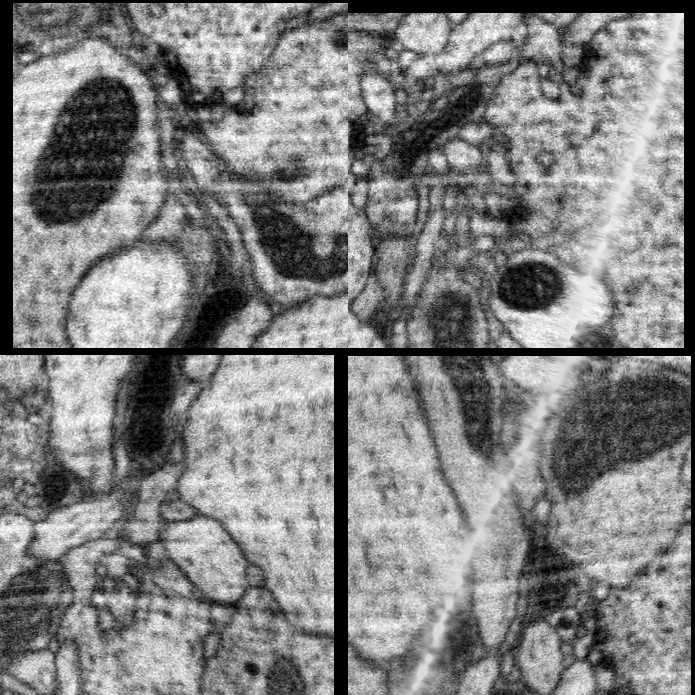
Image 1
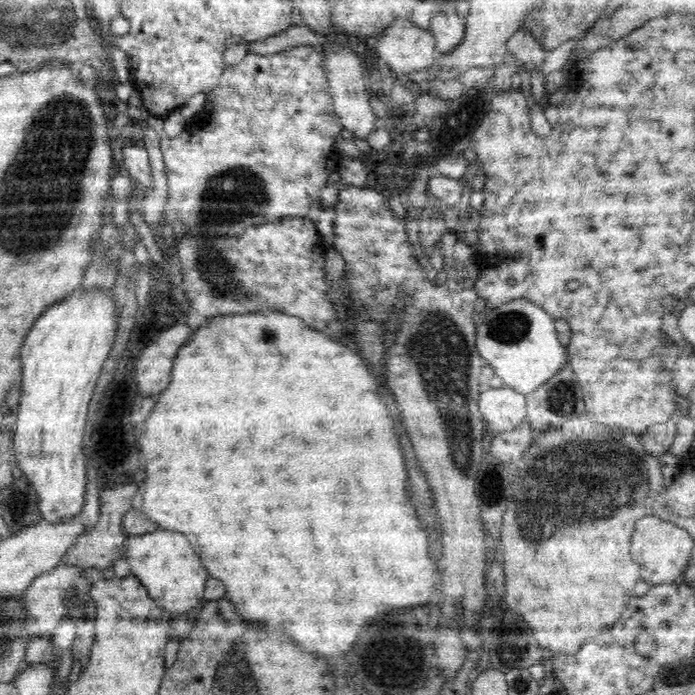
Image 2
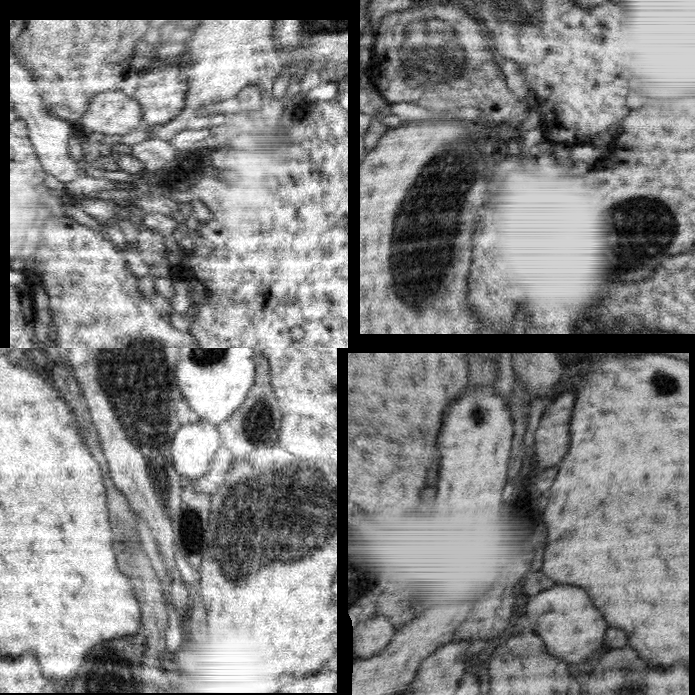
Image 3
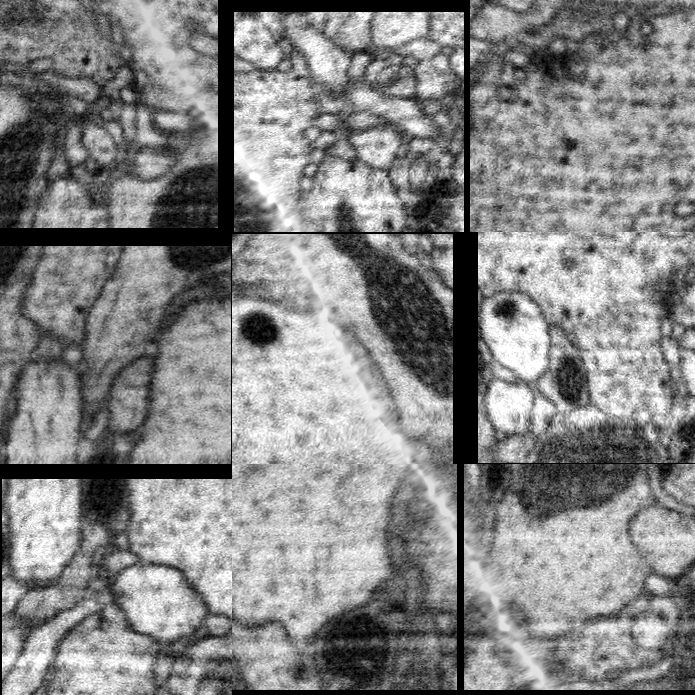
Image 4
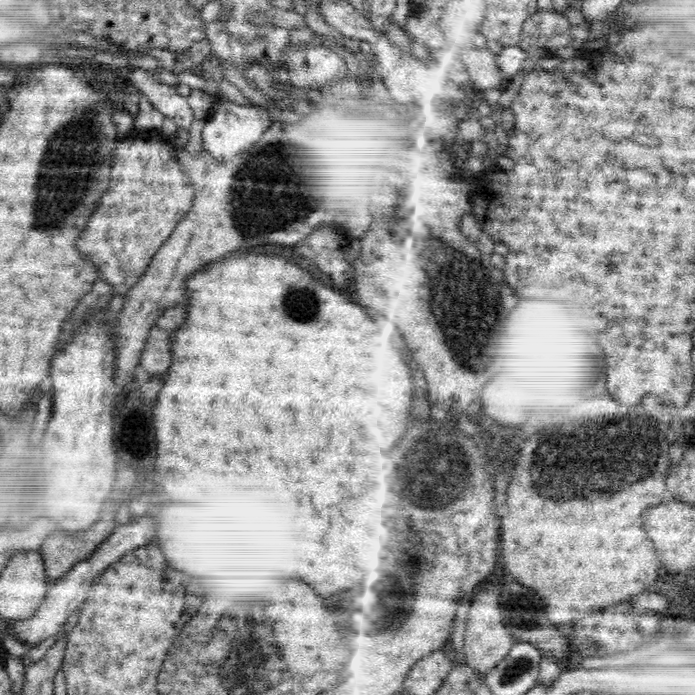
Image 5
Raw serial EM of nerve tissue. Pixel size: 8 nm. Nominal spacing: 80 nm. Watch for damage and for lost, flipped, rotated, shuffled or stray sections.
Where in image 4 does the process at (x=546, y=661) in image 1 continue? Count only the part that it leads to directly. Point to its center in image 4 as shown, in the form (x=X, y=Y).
(x=484, y=681)

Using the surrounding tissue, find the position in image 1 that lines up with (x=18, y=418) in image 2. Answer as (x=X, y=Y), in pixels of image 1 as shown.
(x=48, y=417)

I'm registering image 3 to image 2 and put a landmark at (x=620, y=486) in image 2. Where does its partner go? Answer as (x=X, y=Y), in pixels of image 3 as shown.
(x=322, y=529)

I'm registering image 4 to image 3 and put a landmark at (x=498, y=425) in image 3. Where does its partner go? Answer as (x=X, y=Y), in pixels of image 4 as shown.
(x=71, y=378)

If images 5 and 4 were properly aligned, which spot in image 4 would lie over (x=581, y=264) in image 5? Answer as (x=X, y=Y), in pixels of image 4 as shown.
(x=536, y=260)

